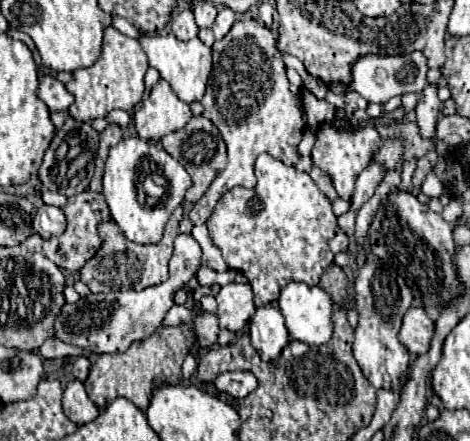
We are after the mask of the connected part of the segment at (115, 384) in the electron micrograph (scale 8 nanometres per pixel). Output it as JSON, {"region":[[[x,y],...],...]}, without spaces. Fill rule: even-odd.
{"region":[[[189,325],[161,327],[151,337],[143,341],[135,341],[125,353],[111,353],[97,357],[95,363],[91,365],[89,377],[85,379],[85,389],[89,399],[99,409],[105,409],[113,399],[125,397],[133,401],[141,411],[147,411],[149,401],[153,397],[153,389],[157,385],[181,383],[181,365],[191,349],[191,335],[193,335],[193,327],[189,329]]]}

